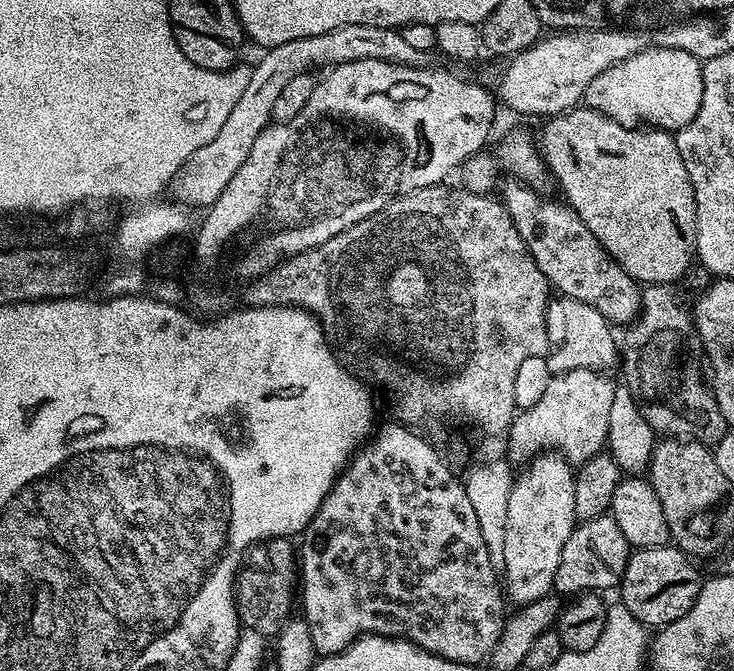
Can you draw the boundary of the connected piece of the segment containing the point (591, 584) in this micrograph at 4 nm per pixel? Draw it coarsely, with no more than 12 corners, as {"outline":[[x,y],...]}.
{"outline":[[615,516],[581,520],[554,573],[564,598],[619,585],[630,542]]}

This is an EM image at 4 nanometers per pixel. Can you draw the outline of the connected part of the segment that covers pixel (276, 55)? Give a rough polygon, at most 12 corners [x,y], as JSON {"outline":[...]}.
{"outline":[[382,26],[282,42],[263,53],[222,130],[170,193],[207,210],[273,123],[286,84],[319,64],[381,60],[426,68]]}

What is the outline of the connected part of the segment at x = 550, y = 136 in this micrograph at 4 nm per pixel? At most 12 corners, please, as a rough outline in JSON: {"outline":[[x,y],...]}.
{"outline":[[587,106],[538,146],[565,201],[639,284],[697,257],[667,129]]}

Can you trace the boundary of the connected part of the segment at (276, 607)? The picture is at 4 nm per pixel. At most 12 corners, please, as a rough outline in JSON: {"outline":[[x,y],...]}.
{"outline":[[298,548],[248,549],[236,574],[244,628],[277,635],[298,604]]}

